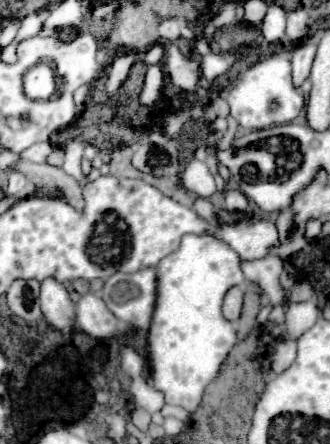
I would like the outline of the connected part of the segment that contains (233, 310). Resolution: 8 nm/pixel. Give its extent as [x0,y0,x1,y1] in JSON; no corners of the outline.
[222,286,242,322]

